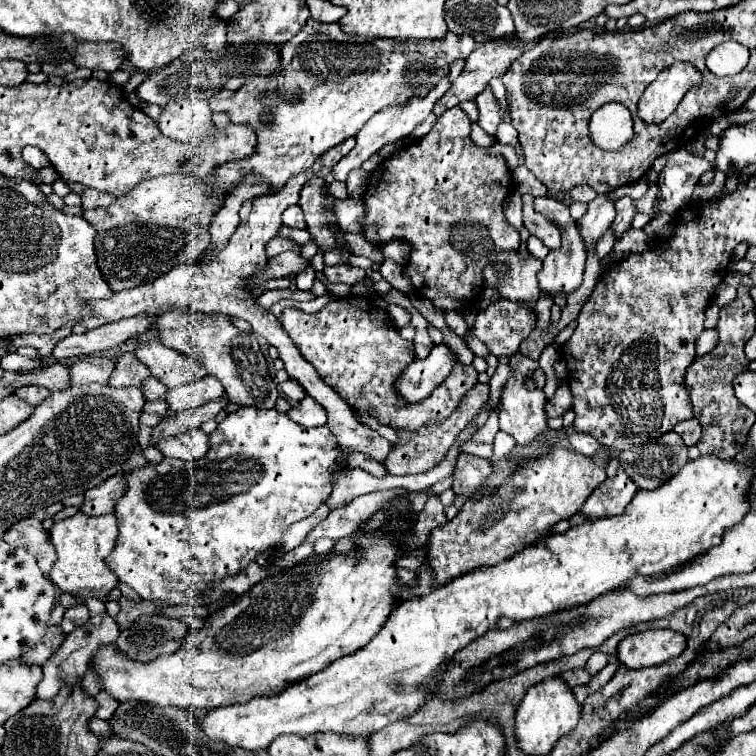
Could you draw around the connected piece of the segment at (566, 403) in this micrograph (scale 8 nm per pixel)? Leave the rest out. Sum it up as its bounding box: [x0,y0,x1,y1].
[545,382,573,418]

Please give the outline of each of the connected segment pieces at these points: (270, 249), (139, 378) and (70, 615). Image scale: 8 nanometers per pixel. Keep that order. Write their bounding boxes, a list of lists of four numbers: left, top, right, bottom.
[[267,236,301,258],[109,354,151,388],[61,604,89,634]]

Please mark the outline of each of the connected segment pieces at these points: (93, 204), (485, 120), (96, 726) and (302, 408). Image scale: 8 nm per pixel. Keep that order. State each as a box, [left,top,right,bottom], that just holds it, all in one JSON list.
[[83,188,115,208],[475,86,505,136],[89,717,113,741],[287,396,327,426]]

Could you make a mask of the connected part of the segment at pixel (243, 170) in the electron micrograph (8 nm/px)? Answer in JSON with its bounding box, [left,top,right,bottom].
[217,18,475,192]

